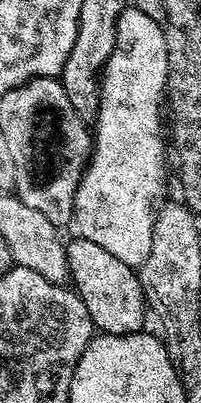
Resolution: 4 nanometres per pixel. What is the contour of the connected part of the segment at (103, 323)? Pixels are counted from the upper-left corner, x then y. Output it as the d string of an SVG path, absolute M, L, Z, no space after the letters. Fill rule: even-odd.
M106 249L96 251L96 259L88 259L88 255L92 255L92 251L80 251L80 259L76 259L76 251L72 251L72 266L68 268L68 273L71 286L86 305L86 313L93 328L106 335L137 334L144 326L146 310L139 275L132 279L137 272L126 271L124 263L106 253ZM76 267L80 267L80 271L76 271Z

